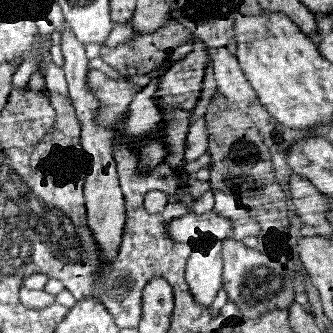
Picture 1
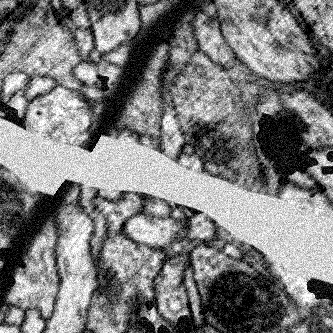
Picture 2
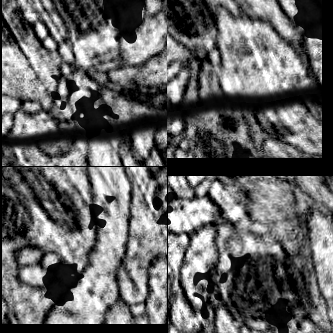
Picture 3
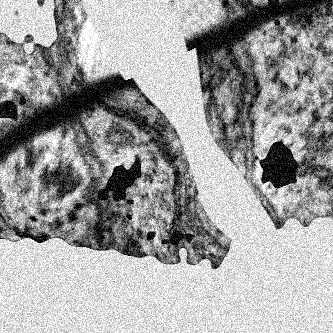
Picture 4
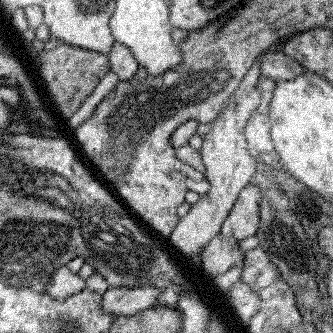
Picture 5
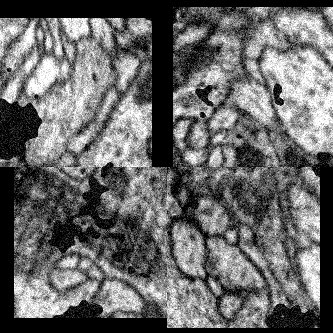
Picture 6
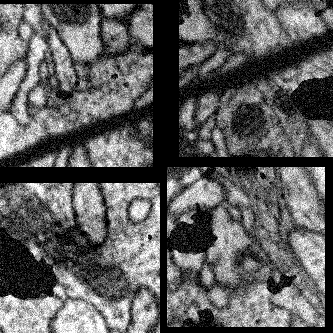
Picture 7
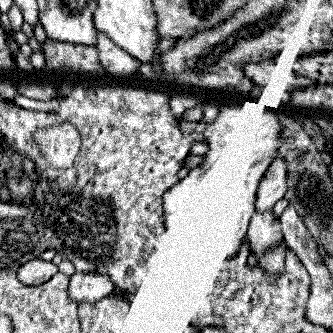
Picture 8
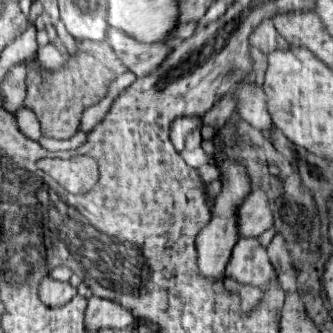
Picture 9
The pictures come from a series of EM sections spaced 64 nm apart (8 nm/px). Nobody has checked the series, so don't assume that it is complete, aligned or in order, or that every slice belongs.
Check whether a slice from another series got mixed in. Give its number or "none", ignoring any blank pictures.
4

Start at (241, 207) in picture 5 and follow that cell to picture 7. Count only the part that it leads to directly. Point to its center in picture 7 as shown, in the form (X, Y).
(206, 192)

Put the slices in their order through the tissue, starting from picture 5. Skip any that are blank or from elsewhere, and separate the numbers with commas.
5, 8, 9, 6, 7, 1, 3, 2

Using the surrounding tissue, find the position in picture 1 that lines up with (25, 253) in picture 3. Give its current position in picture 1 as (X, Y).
(23, 280)

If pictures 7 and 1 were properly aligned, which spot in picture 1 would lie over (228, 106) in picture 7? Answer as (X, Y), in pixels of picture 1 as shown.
(225, 135)

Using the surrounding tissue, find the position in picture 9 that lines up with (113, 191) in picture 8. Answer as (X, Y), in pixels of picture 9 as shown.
(143, 234)

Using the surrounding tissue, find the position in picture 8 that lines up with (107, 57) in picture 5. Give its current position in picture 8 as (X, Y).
(97, 57)

